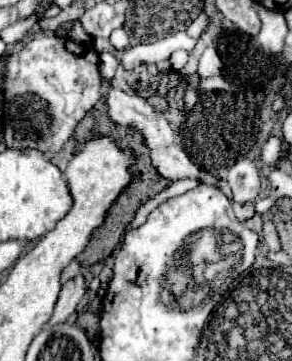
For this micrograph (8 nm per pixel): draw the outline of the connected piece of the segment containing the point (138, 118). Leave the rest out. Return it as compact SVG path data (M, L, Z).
M109 89L109 95L107 95L107 115L113 123L117 125L133 125L135 129L139 129L145 137L145 143L149 145L151 149L151 161L155 165L155 169L169 181L177 181L177 179L185 179L185 177L193 177L193 179L201 179L203 183L207 185L217 185L229 199L231 199L231 191L229 191L229 185L225 179L219 179L217 175L213 173L205 173L201 171L197 165L191 163L191 159L187 157L187 153L181 149L181 145L175 141L175 135L173 135L173 129L169 127L167 119L163 117L163 113L157 113L143 97L139 97L137 93L133 91L121 91L121 89Z

